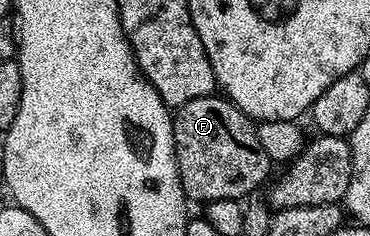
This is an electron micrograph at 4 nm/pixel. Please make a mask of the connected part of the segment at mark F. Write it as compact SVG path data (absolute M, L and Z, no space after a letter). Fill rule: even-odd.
M226 96L189 99L189 103L174 110L171 122L181 187L192 202L250 198L254 194L251 192L273 169L273 163L257 139L256 122L245 116Z

